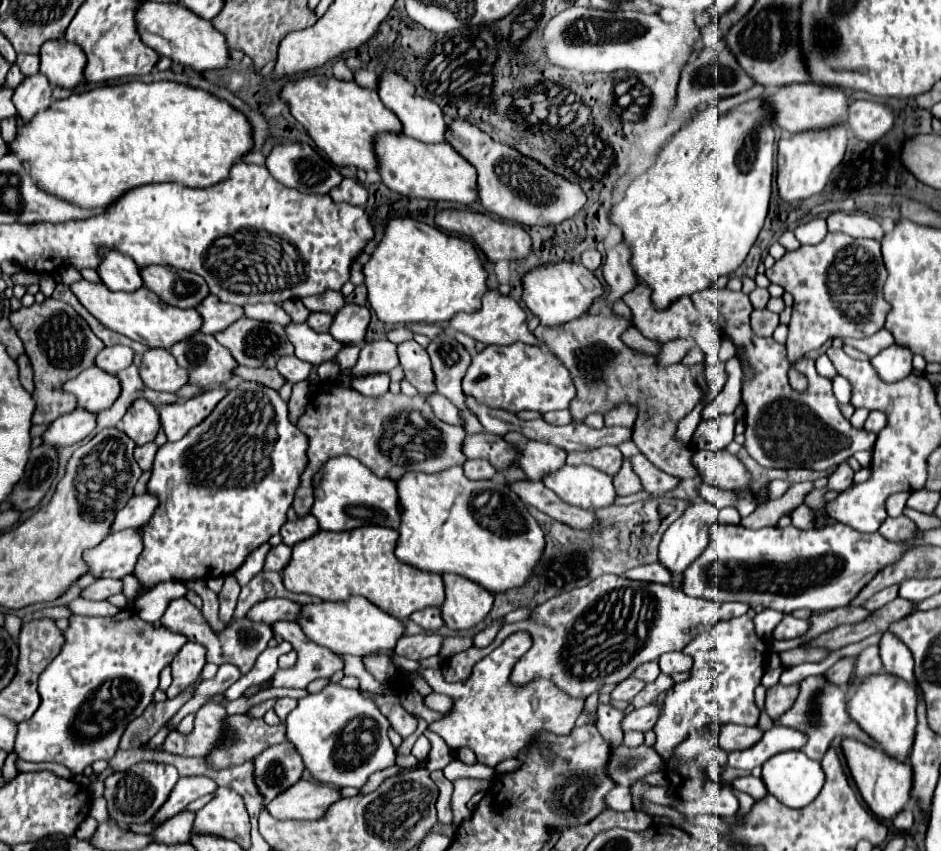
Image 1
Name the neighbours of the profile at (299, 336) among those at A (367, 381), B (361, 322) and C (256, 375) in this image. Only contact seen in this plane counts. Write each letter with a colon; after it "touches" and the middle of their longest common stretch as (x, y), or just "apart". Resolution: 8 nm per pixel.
A: apart
B: touches (336, 339)
C: apart

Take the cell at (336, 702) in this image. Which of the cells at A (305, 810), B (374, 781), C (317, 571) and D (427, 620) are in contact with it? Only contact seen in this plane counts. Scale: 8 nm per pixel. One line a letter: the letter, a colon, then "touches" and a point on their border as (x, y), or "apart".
A: touches (326, 783)
B: touches (375, 772)
C: apart
D: apart

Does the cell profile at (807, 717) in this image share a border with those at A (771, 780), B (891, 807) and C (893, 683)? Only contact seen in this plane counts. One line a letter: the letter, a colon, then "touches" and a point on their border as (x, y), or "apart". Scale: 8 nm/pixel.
A: touches (809, 757)
B: touches (857, 740)
C: touches (857, 722)

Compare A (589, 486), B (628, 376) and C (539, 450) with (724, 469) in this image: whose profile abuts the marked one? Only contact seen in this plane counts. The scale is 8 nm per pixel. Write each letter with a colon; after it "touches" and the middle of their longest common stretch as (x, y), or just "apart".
A: apart
B: touches (693, 464)
C: apart

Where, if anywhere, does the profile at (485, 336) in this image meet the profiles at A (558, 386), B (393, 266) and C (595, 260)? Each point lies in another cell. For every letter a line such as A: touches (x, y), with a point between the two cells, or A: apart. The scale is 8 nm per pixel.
A: touches (514, 343)
B: touches (469, 312)
C: apart

